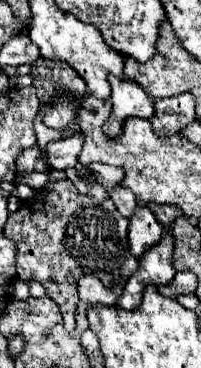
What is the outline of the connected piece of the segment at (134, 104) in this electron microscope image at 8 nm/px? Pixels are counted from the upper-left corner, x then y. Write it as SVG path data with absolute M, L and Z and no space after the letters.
M110 76L112 86L112 112L104 124L104 132L110 138L116 138L122 132L122 124L130 116L138 118L152 118L154 116L154 100L150 94L138 84L128 78Z

